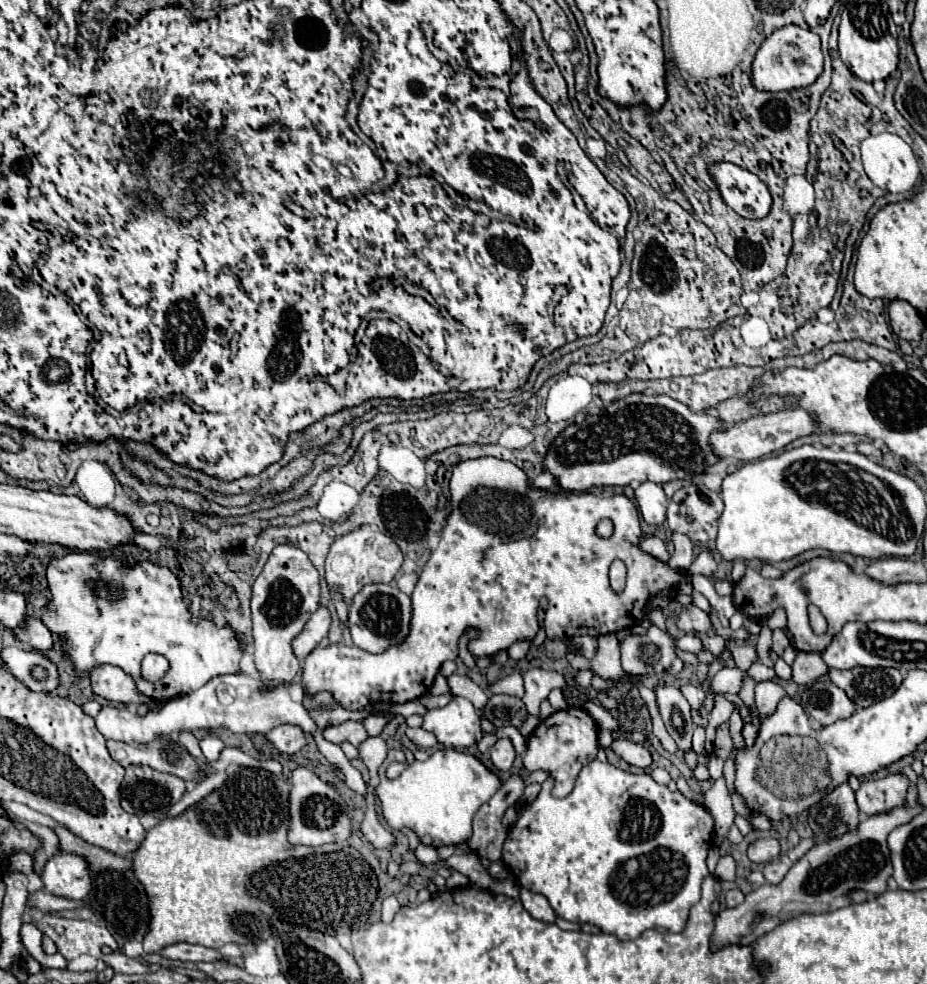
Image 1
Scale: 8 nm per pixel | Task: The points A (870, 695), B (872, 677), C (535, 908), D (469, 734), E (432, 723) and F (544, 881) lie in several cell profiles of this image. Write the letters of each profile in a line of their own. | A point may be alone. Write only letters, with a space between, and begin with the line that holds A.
A B
C
D E
F

